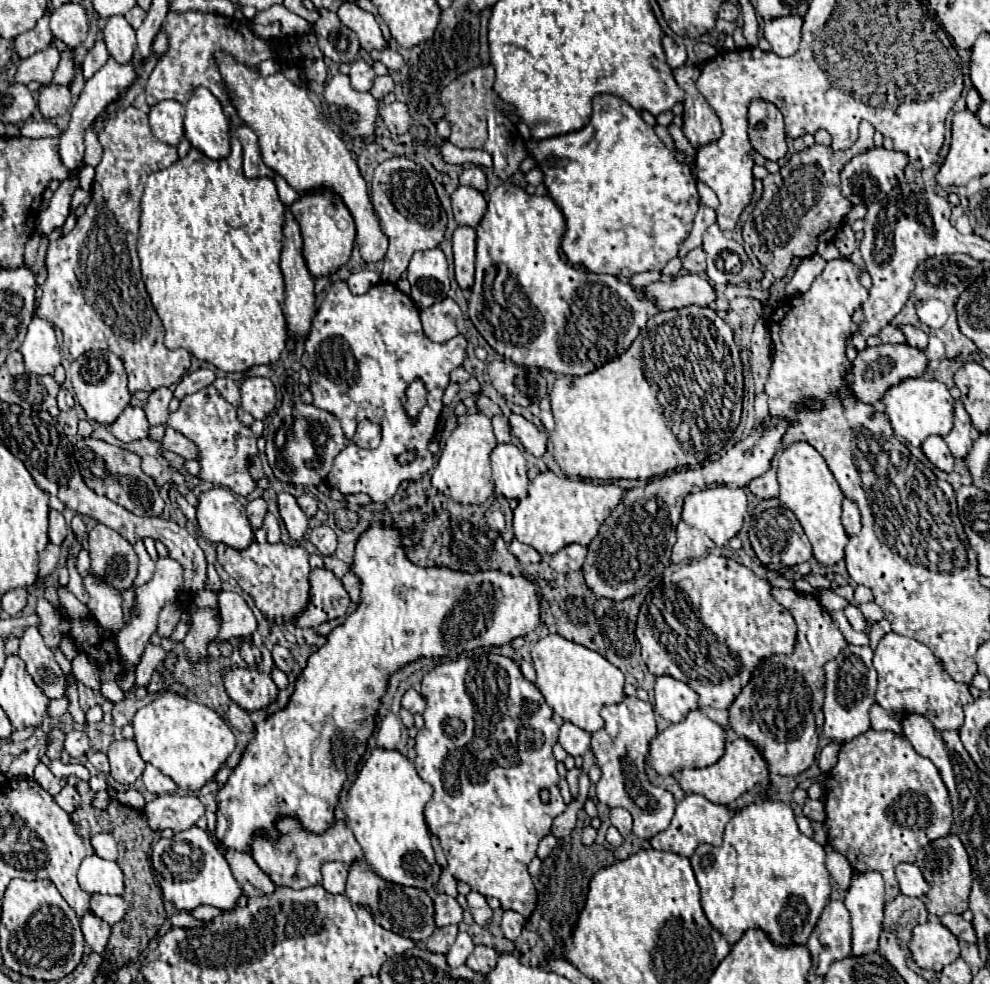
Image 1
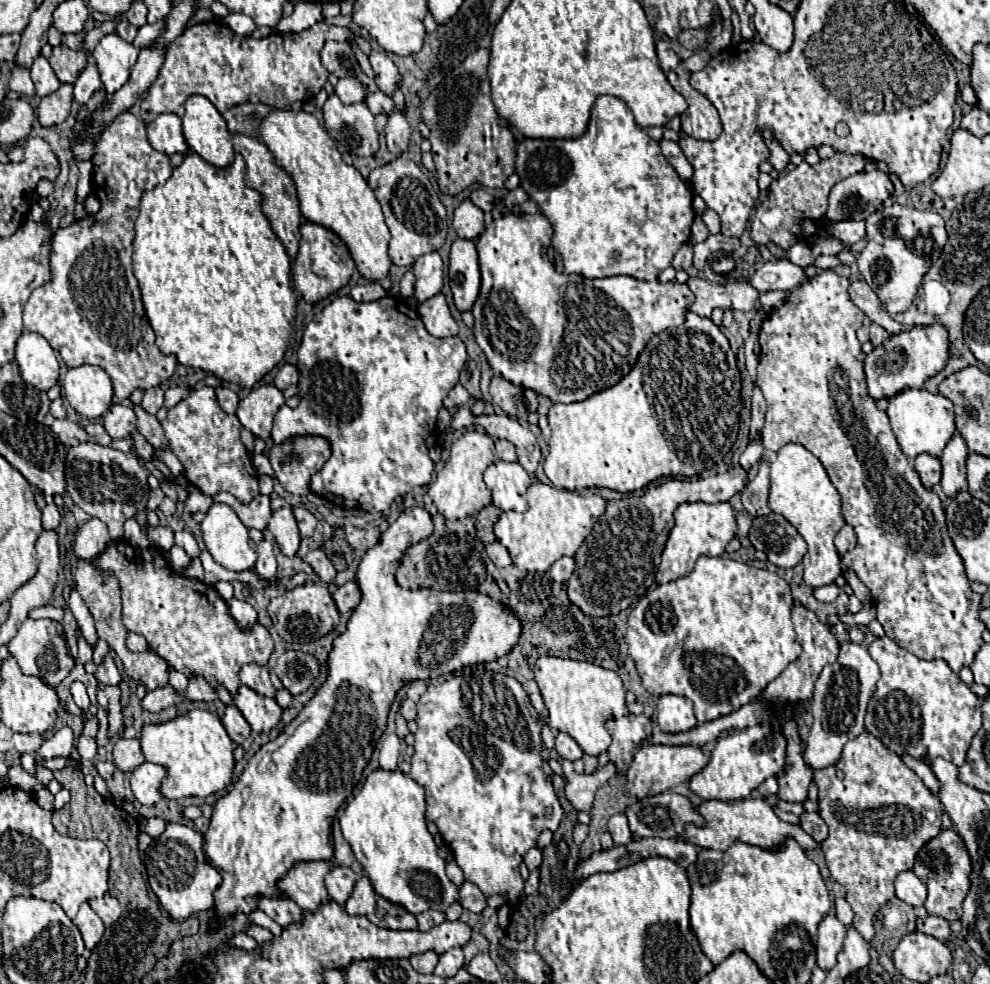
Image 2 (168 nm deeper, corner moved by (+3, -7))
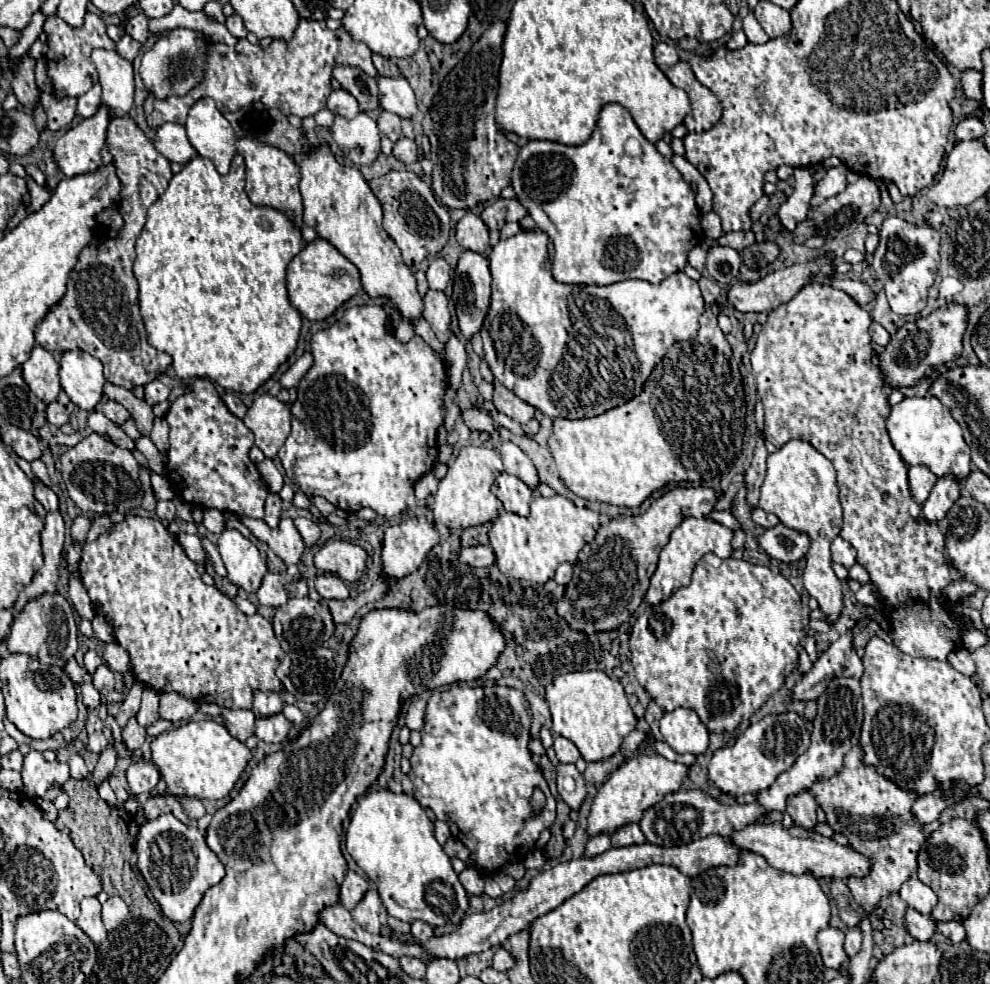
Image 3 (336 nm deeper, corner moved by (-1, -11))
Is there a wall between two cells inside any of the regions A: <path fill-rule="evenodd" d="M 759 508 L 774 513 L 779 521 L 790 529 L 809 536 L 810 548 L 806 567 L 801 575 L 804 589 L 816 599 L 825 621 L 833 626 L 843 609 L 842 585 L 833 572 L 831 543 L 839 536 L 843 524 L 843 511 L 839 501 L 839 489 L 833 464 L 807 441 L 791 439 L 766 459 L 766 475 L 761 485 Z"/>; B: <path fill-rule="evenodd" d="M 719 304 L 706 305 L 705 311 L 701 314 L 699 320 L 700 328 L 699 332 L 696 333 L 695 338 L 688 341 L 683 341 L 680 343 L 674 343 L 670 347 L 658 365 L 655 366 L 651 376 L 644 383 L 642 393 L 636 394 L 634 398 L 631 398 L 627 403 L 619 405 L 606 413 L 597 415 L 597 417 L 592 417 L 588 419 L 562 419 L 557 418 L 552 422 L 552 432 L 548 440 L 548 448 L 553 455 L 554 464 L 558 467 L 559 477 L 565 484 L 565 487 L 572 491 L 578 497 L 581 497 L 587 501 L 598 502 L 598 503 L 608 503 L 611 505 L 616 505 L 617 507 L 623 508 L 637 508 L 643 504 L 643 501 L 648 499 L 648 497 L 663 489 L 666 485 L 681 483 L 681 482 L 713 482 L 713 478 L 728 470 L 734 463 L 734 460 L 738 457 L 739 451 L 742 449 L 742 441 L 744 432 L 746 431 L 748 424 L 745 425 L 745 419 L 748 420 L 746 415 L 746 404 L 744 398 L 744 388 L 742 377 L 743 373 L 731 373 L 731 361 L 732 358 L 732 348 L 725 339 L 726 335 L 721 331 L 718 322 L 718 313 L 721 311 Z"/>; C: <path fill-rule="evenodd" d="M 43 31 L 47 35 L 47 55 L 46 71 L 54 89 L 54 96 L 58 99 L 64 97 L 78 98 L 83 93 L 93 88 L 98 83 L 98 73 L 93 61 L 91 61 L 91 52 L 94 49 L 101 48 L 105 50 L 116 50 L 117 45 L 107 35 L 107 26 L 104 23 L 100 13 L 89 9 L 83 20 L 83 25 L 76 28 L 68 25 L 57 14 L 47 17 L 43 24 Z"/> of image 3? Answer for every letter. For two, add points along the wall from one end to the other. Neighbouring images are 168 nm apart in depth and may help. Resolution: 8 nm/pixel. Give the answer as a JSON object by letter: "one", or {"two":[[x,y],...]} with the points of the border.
{"A":"one","B":"one","C":"one"}

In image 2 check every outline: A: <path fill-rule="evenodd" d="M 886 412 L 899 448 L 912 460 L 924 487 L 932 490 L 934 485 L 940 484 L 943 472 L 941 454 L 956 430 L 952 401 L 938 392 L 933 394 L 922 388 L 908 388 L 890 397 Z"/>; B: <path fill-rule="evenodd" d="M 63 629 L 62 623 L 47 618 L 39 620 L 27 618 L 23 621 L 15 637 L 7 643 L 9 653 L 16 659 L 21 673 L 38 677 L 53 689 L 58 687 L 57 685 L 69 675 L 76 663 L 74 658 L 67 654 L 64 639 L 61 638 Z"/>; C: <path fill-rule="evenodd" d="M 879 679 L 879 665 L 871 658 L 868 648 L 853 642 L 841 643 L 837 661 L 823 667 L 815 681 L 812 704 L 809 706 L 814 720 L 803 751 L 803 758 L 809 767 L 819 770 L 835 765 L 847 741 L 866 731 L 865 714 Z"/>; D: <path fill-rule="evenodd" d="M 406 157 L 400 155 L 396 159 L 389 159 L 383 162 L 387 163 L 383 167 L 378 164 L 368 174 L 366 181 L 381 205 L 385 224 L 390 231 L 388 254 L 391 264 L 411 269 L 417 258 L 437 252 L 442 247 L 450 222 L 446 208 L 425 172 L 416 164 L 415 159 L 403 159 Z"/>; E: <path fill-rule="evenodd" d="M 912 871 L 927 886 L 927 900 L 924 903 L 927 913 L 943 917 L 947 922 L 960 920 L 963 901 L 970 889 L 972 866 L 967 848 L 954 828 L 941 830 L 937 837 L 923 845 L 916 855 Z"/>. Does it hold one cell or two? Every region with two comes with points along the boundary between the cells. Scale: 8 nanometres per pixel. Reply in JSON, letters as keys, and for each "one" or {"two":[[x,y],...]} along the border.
{"A":{"two":[[940,458],[932,456],[928,452],[923,452],[912,460]]},"B":"one","C":"one","D":"one","E":"one"}

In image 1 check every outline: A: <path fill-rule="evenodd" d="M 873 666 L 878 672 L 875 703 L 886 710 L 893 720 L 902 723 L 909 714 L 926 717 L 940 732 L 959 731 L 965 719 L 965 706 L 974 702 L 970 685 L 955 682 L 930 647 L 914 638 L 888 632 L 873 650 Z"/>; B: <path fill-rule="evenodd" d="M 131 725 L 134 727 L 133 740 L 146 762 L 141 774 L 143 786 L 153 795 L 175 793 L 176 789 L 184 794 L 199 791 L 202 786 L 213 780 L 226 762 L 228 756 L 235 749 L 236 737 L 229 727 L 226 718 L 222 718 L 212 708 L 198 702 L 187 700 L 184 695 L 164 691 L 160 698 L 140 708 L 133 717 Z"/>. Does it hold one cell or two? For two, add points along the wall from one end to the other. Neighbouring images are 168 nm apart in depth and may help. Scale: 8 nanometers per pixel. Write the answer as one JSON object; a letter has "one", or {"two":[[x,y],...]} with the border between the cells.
{"A":"one","B":{"two":[[146,763],[151,763],[157,767],[178,788]]}}

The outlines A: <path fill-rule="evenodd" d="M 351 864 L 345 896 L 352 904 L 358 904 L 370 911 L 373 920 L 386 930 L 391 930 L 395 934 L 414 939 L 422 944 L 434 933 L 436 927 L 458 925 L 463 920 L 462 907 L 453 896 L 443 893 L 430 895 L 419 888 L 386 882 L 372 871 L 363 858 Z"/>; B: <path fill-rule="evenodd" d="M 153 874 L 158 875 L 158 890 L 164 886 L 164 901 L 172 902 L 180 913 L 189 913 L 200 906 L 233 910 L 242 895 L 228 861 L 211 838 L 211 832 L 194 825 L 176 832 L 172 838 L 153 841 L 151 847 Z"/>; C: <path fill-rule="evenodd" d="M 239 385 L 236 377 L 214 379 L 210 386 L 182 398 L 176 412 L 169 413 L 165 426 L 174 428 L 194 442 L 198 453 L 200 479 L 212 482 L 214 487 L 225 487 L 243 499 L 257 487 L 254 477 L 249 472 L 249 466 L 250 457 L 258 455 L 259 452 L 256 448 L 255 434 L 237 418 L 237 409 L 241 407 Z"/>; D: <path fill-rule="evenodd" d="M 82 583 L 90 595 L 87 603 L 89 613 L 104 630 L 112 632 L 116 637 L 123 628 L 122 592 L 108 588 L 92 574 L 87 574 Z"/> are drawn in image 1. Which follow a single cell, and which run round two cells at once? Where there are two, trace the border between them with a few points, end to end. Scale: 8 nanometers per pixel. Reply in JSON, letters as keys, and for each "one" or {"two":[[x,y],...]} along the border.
{"A":{"two":[[432,895],[433,922],[437,926]]},"B":"one","C":{"two":[[213,384],[215,389],[237,408]]},"D":"one"}

